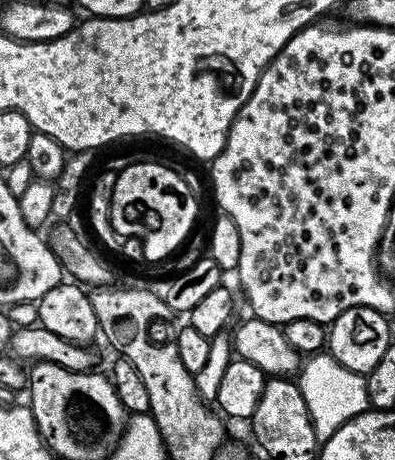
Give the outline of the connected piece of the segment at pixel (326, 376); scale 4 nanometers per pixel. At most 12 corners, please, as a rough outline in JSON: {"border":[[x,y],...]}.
{"border":[[325,352],[297,383],[319,442],[370,409],[364,375]]}

